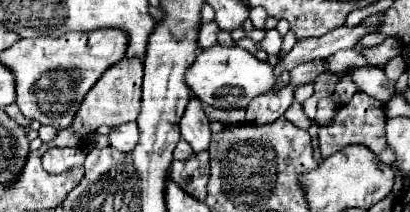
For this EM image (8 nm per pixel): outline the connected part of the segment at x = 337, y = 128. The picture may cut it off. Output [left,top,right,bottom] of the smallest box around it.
[319,93,391,165]

